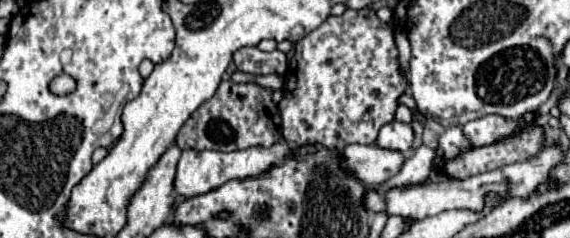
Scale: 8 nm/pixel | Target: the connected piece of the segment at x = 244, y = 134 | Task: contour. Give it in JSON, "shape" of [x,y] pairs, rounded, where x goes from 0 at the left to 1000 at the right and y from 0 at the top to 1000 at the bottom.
{"shape":[[[389,340],[372,416],[358,424],[344,475],[319,525],[309,601],[316,626],[375,626],[375,634],[418,634],[446,609],[474,618],[495,584],[491,559],[491,475],[477,433],[477,382],[453,357]]]}

